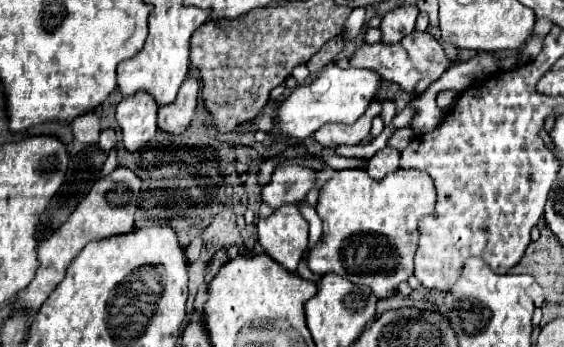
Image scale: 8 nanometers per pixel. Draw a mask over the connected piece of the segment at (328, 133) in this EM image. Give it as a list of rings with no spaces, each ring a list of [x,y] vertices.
[[[374,100],[374,104],[370,104],[370,108],[352,126],[324,124],[320,130],[314,132],[314,140],[326,148],[334,148],[340,144],[358,144],[362,138],[368,136],[370,124],[380,114],[380,110],[380,104]]]

